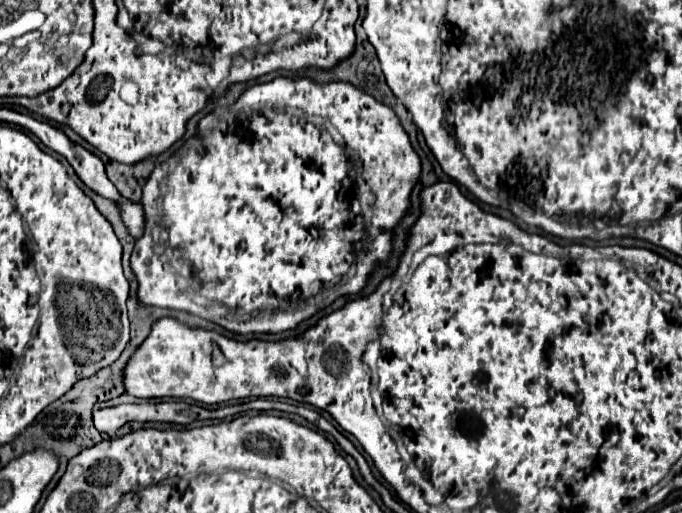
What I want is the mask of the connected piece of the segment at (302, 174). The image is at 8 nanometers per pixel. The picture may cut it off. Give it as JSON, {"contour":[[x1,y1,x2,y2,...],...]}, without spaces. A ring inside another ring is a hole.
{"contour":[[275,78,267,84,255,84,251,88,247,88,239,100,233,106,217,106,211,114,205,116,209,132,201,138,199,144,195,144,195,150,191,154,177,154,179,160,173,166,173,162,163,162,157,170,153,170,153,174,147,178,145,186,143,186,143,196,141,196,141,206,145,212,145,232,141,238,137,238,135,248,131,252,131,270,137,278,137,298,143,306,157,306,157,308,169,308,169,310,185,310,193,316,211,320,215,324,219,324,221,328,233,332,233,334,279,334,285,330,295,330,303,320,311,318,317,310,329,306,335,298,339,298,341,294,357,294,363,290,363,280,369,278,369,274,375,270,377,264,387,264,389,254,393,250,393,238,391,232,393,228,409,214,411,210,411,190,419,180,421,174,421,160,417,156,417,152,411,146,411,140,407,136,407,132,401,128,399,118,395,116,395,112,377,102,373,96,369,96,367,92,355,88,353,84,347,82,329,82,329,84,319,84,311,78],[325,124,333,124,339,134,343,136,343,144,335,144,333,136,329,134],[347,148,355,150,361,156,361,164,363,164,363,180,371,186,377,202,373,206,373,226,379,230,377,238,373,242,367,240,365,236,365,220,361,216,361,204,359,204,359,192,353,190,351,184,345,184,345,180,349,180,347,174],[161,186,167,186,167,192,161,192],[179,256,187,262,189,272,179,270],[323,292,337,292,337,294,329,294,323,296]]}

